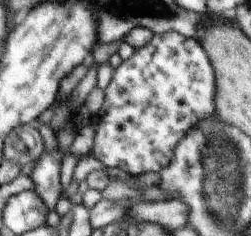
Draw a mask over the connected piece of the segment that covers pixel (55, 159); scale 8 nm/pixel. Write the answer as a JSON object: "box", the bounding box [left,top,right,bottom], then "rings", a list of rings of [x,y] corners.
{"box":[30,148,63,211],"rings":[[[60,148],[59,151],[51,151],[51,153],[43,152],[30,174],[31,181],[35,185],[35,193],[50,211],[55,210],[57,199],[61,197],[61,191],[63,191],[61,159],[63,159],[63,151]]]}

